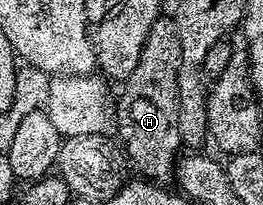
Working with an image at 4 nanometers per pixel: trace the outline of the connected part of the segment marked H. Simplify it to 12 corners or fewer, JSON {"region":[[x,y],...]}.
{"region":[[173,19],[148,30],[115,118],[139,177],[169,185],[183,147]]}

